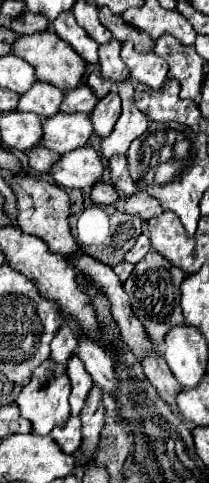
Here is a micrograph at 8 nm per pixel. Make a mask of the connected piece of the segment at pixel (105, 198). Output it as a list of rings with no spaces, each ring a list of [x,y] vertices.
[[[98,181],[92,189],[90,189],[90,201],[94,205],[110,205],[118,199],[118,193],[112,185],[106,185],[102,181]]]

